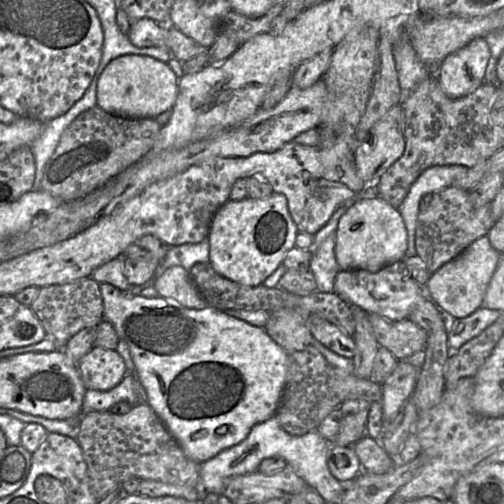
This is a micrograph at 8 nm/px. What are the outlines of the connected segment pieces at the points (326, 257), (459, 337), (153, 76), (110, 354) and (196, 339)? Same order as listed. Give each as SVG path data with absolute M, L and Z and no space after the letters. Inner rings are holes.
M335 233L329 235L311 254L309 269L314 275L317 283L317 291L334 292L334 280L340 268L336 262Z
M480 307L464 318L448 318L446 316L449 357L456 353L466 342L492 325L501 314L497 310Z
M124 55L113 59L100 75L97 106L131 119L155 118L172 109L177 93L178 78L166 63L148 56Z
M94 346L78 362L77 369L87 389L106 391L128 373L123 358L114 350Z
M100 283L100 290L103 300L104 319L112 323L119 339L126 341L128 344L135 365L135 375L146 390L146 402L157 413L190 459L197 463L203 463L213 458L221 451L244 440L255 424L264 422L275 415L286 380L288 352L279 346L263 327L254 326L229 316L224 313L224 310L211 306L203 309L188 308L160 296L132 295L130 292L123 292L109 283Z

